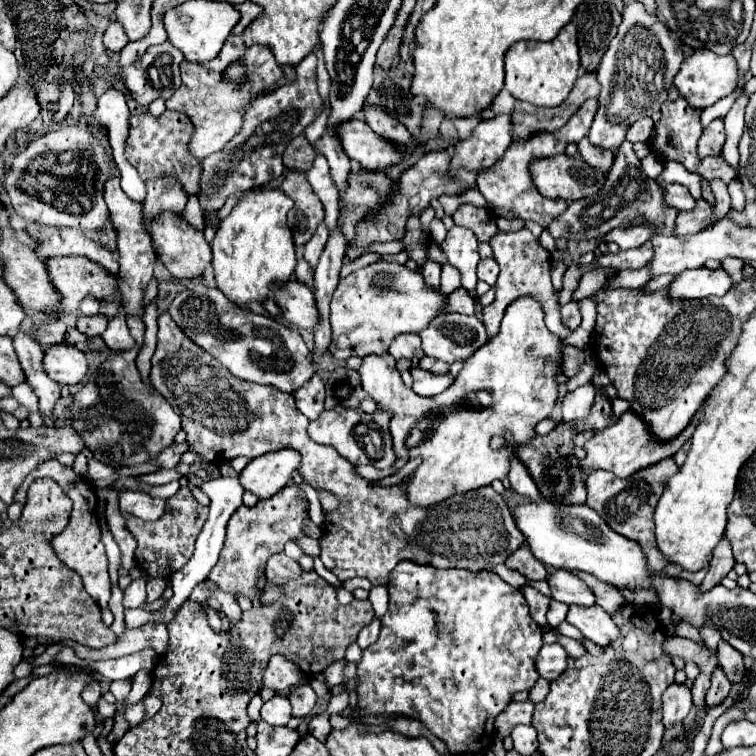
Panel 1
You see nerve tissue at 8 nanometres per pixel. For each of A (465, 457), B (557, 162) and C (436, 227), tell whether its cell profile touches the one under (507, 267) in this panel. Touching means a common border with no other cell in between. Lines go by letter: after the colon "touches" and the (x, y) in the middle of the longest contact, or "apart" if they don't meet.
A: touches (543, 314)
B: apart
C: apart

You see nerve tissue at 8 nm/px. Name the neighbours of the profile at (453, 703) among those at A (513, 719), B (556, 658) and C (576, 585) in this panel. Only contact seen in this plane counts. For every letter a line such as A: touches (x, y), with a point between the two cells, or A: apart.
A: touches (498, 716)
B: touches (535, 662)
C: apart

